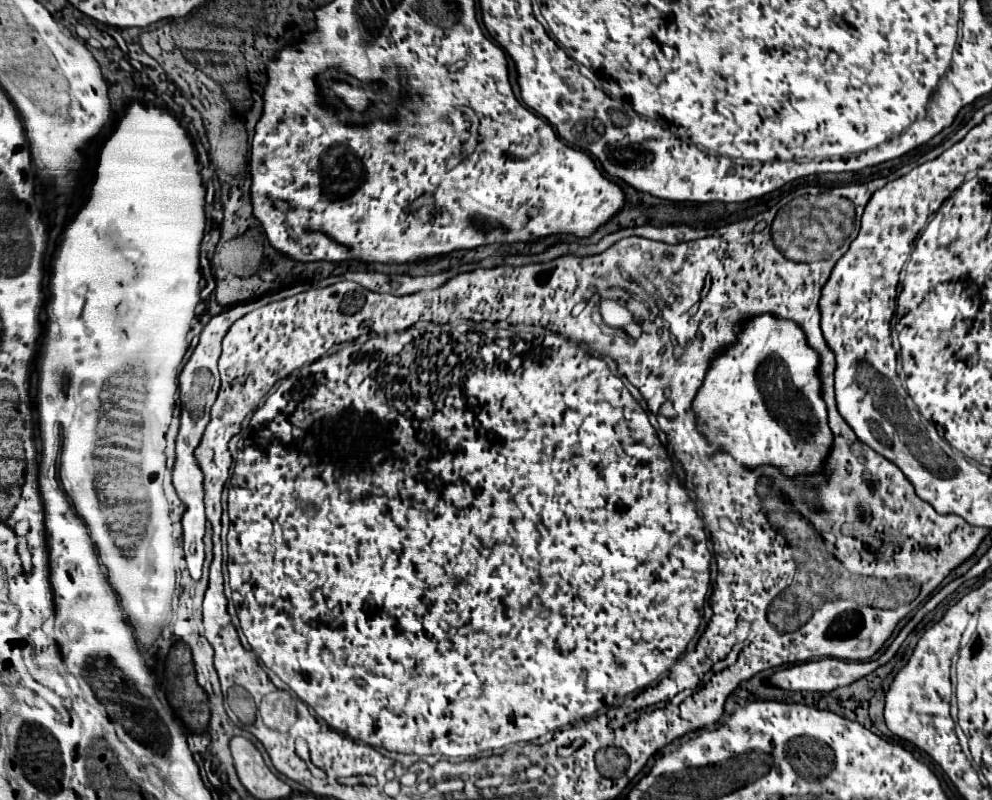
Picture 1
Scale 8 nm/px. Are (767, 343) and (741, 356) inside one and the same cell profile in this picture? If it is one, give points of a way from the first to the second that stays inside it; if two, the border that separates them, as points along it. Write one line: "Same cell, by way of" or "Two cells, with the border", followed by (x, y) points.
Same cell, by way of (755, 354)

